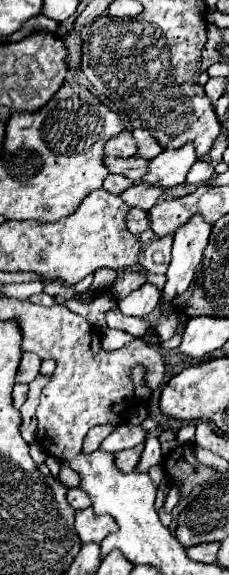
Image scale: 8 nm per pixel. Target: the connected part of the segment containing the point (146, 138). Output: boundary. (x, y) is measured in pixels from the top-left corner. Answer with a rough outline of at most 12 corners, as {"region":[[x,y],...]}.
{"region":[[135,129],[139,157],[153,159],[163,151],[147,129]]}

